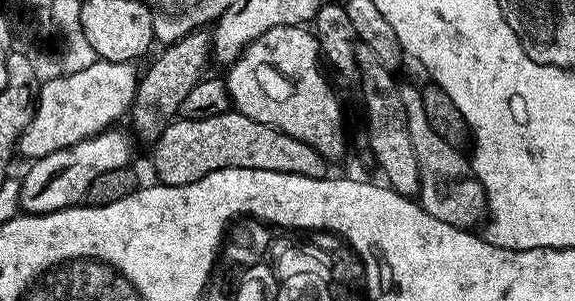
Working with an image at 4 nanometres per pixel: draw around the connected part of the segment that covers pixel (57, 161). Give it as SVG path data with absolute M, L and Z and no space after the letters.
M115 130L102 131L77 145L57 149L57 153L49 153L34 160L28 166L31 168L24 173L23 179L18 180L19 207L28 215L44 215L74 207L86 196L89 185L93 185L93 177L101 177L101 173L106 171L126 168L131 159L132 136Z

